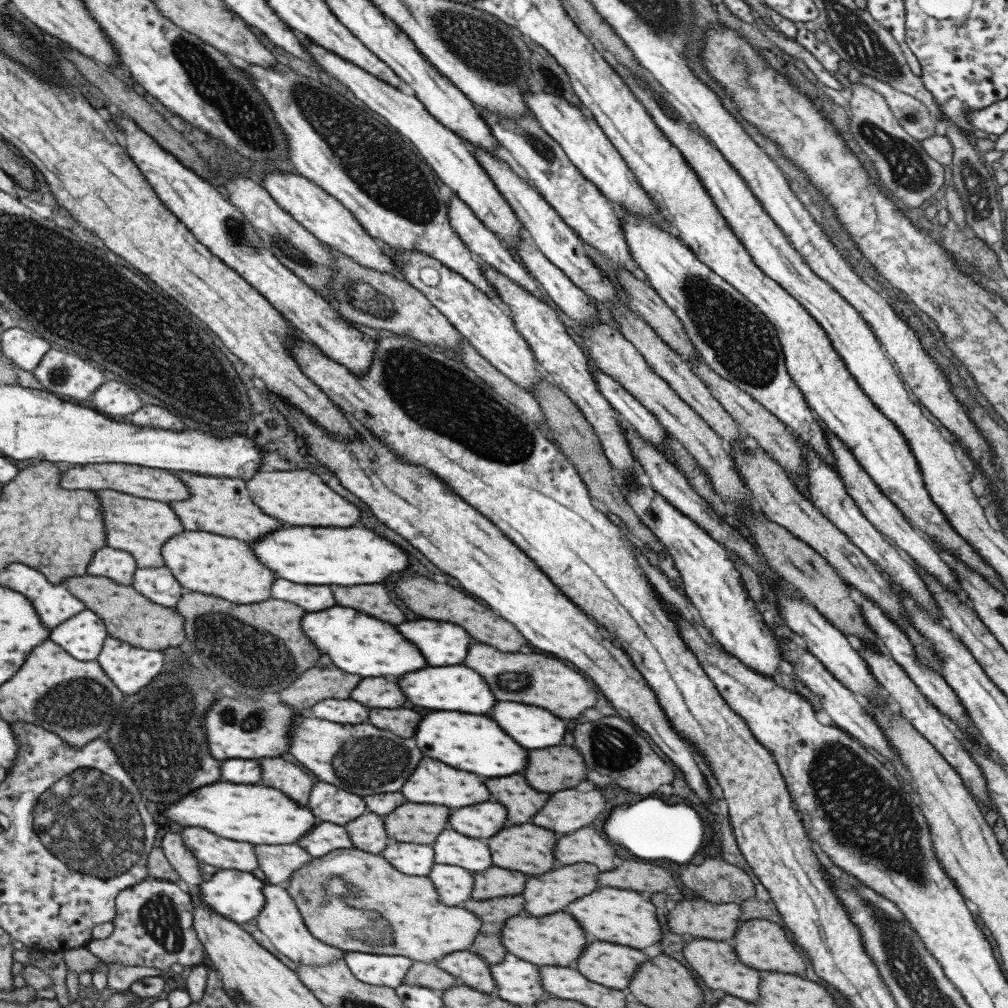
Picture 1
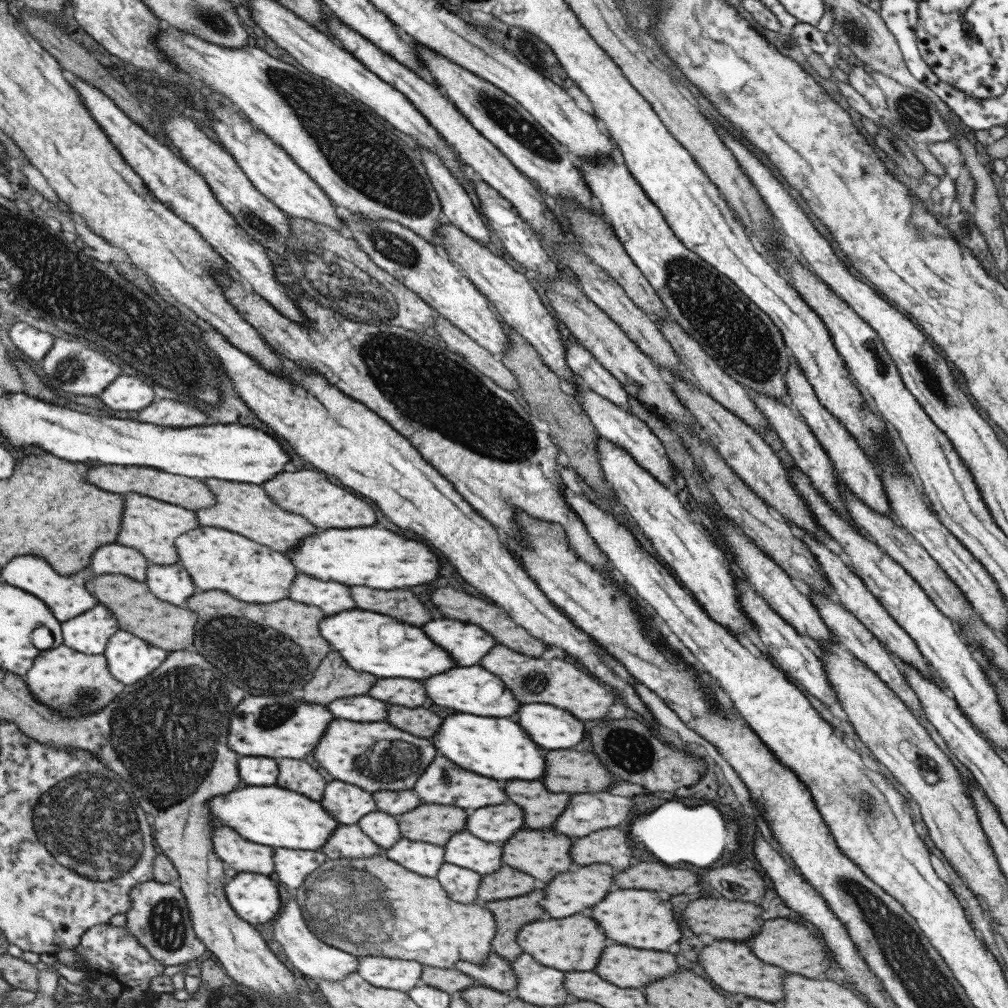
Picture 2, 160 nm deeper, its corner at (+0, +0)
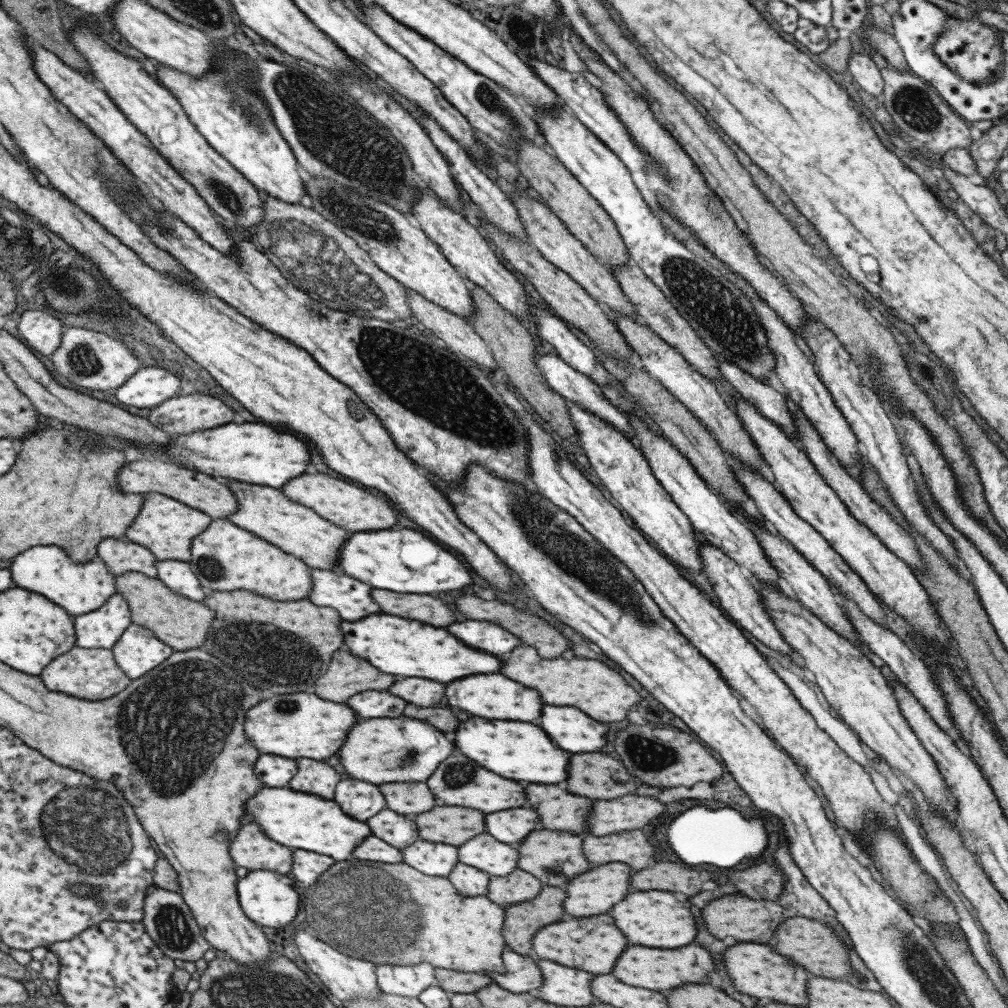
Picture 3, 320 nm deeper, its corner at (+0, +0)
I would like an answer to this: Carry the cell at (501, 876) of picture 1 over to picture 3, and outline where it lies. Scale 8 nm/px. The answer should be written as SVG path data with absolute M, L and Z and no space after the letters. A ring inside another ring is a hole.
M517 868L511 876L491 876L484 895L491 902L505 908L507 904L517 904L535 898L542 885L534 876Z

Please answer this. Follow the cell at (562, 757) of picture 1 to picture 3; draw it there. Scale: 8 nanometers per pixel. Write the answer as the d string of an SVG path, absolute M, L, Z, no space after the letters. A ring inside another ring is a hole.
M591 752L573 754L569 760L567 792L593 798L593 800L613 800L626 794L634 794L639 781L615 758Z

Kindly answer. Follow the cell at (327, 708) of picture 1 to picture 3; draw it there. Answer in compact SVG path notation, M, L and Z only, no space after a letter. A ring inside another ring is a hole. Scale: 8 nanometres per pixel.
M385 690L383 692L359 692L351 696L347 704L361 718L383 718L383 716L397 718L405 708L405 700L399 700L399 696L393 696Z

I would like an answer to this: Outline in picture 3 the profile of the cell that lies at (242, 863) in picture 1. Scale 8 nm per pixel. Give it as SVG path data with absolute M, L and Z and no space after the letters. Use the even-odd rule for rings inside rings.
M255 823L245 824L243 828L239 828L239 832L229 845L229 856L235 862L235 866L242 866L248 871L266 870L282 875L290 874L292 851L288 846L267 838L267 835L264 835L264 832Z

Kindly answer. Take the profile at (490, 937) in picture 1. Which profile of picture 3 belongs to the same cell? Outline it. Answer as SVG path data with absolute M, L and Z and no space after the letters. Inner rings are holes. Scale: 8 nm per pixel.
M542 885L537 898L527 900L523 904L509 906L505 910L505 922L500 933L505 944L519 954L527 954L532 950L532 938L540 928L561 920L563 916L563 886L555 887Z

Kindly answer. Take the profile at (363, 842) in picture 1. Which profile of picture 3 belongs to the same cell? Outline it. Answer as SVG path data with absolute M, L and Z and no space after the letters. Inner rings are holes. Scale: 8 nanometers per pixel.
M391 809L380 810L371 816L371 820L367 820L367 824L373 836L398 849L405 848L418 839L414 820L399 816L399 813Z

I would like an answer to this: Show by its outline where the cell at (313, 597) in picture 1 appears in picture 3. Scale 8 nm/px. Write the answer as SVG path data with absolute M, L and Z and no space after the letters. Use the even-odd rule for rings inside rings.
M311 570L312 589L309 593L309 600L315 606L335 608L339 616L347 622L355 622L359 618L365 618L370 614L377 614L377 604L369 596L371 587L363 581L353 580L349 576L337 576L329 570Z

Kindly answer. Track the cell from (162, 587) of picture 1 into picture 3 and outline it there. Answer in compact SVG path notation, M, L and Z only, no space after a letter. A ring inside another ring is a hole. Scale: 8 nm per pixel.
M160 560L155 563L156 579L160 580L168 589L185 598L203 600L203 592L199 588L197 578L191 574L187 562L180 560Z

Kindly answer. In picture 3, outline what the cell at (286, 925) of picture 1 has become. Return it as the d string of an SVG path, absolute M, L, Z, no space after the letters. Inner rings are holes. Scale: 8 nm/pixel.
M297 930L295 932L295 946L306 964L307 968L333 992L339 1000L352 1000L352 998L378 998L380 990L376 983L375 967L365 959L359 960L340 953L338 950L319 942L317 938L311 938L307 932Z

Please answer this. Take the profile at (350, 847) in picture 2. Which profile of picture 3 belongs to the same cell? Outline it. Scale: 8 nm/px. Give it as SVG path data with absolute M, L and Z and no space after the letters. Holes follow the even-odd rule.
M369 836L350 854L355 864L362 862L397 864L403 860L400 849L389 846L376 836Z

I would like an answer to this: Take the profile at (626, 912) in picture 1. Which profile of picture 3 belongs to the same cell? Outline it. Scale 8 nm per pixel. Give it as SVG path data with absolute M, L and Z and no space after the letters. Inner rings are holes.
M647 890L627 894L615 908L611 908L609 916L615 920L617 928L627 936L631 944L651 946L651 948L677 948L685 946L695 936L695 922L689 910L689 902L681 902L671 892Z

